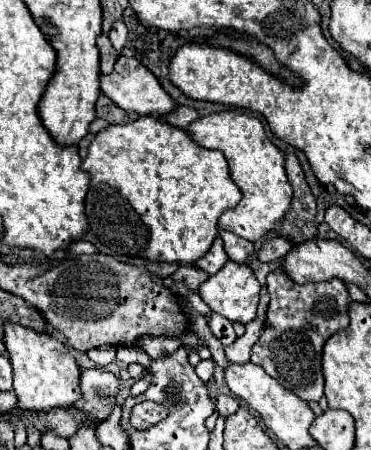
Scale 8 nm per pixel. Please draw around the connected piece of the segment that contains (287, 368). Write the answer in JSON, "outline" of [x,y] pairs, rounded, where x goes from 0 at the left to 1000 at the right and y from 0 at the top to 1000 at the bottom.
{"outline":[[[757,598],[720,611],[720,642],[730,673],[698,758],[677,771],[677,807],[704,811],[768,864],[790,869],[817,891],[860,891],[871,882],[871,767],[876,758],[941,727],[941,647],[919,620],[876,629],[806,633]]]}

